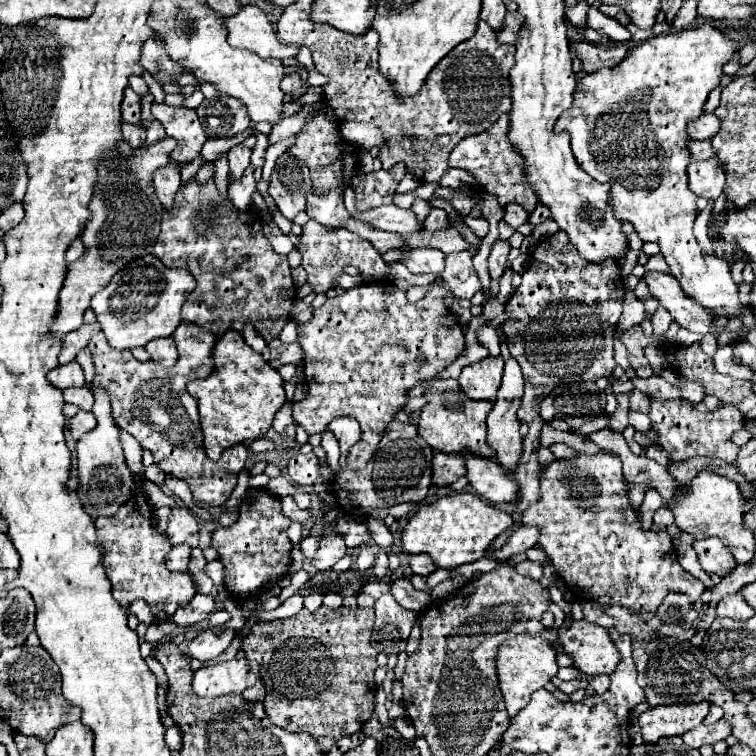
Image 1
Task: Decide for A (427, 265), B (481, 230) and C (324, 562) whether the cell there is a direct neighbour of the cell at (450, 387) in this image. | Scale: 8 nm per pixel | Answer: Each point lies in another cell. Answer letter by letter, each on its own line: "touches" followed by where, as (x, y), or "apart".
A: apart
B: apart
C: apart

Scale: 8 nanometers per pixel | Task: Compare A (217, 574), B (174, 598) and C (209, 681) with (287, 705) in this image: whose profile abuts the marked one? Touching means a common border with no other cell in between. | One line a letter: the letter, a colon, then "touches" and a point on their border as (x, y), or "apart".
A: apart
B: apart
C: touches (256, 662)

